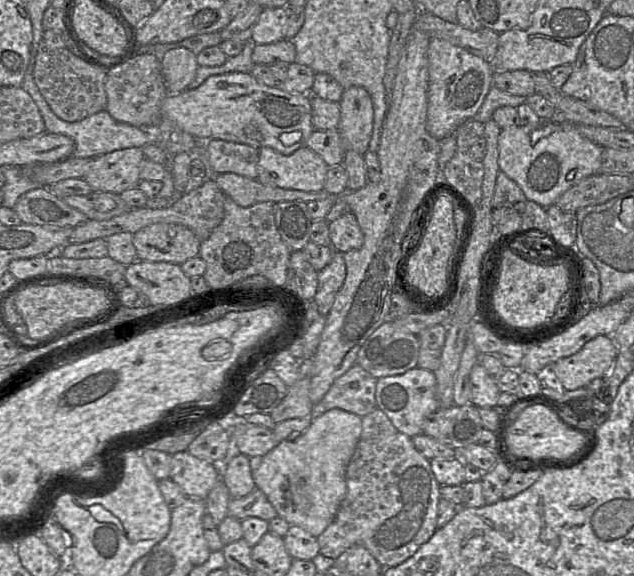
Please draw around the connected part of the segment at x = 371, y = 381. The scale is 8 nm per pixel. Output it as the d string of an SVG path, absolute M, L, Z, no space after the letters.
M355 363L333 382L322 400L313 405L312 421L333 408L340 408L360 417L369 414L377 408L376 381L377 378Z

